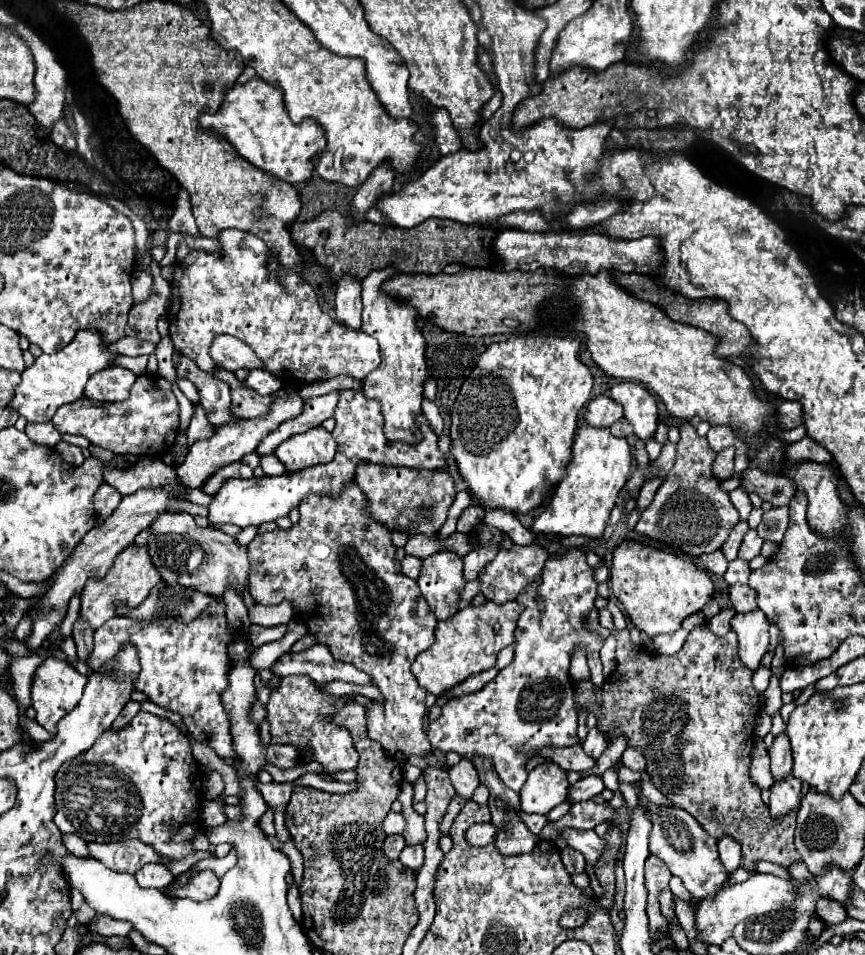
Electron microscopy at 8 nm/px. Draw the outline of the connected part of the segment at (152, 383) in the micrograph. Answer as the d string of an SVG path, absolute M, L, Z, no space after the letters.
M139 375L137 383L131 389L131 397L127 401L121 401L121 403L95 403L91 399L81 397L81 399L77 399L77 403L61 405L51 422L59 433L83 435L93 445L109 449L111 453L135 453L135 455L141 455L141 457L145 457L145 455L147 457L159 457L159 455L167 453L169 447L173 447L173 443L175 443L177 429L179 429L179 403L177 403L177 399L173 395L171 383L163 381L159 385L155 379L151 379L147 375Z

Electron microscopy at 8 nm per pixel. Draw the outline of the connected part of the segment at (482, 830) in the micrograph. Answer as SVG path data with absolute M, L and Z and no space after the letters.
M481 823L481 825L473 825L469 831L467 831L467 841L471 845L477 845L477 847L483 847L487 843L491 843L497 835L497 827L493 823Z

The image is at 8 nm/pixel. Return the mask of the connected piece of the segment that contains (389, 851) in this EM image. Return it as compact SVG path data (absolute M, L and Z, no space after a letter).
M389 835L385 839L385 845L383 845L383 851L389 859L399 859L399 853L401 849L405 847L405 839L401 835Z

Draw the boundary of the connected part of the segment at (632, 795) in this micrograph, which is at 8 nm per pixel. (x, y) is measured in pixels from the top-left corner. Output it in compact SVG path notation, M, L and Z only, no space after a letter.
M621 783L619 785L619 791L623 793L623 799L625 799L625 805L627 805L627 813L633 815L633 807L637 807L637 789L629 783Z

